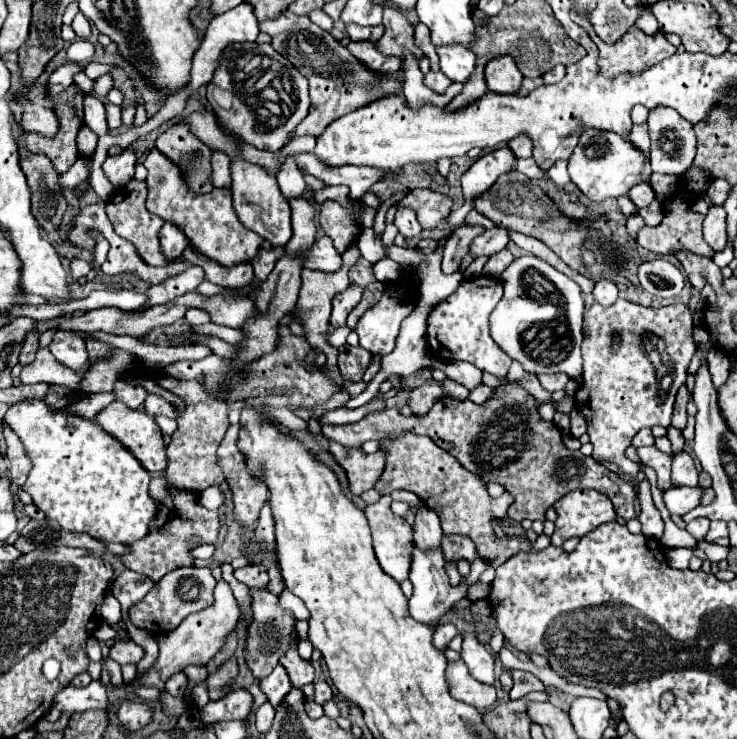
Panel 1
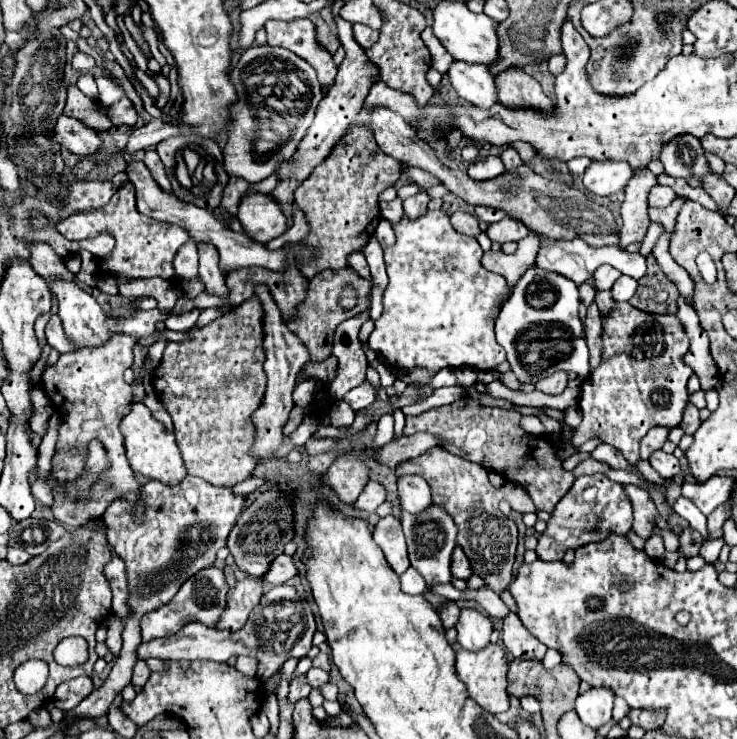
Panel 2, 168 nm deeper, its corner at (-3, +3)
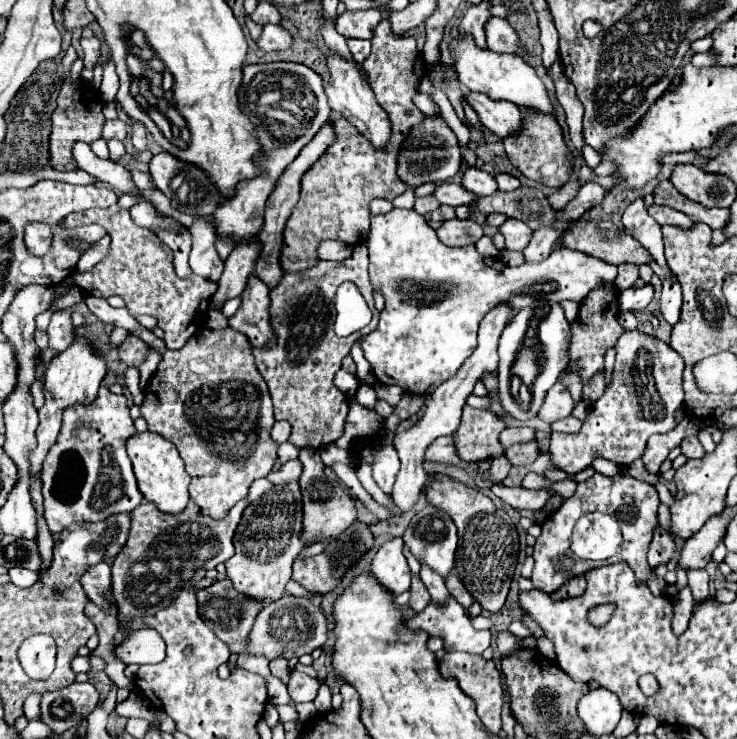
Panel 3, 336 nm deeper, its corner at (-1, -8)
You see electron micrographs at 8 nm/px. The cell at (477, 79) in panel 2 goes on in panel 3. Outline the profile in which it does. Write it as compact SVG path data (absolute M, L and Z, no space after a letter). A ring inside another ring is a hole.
M469 93L467 103L477 111L481 125L487 127L499 139L521 133L523 115L517 105L507 101L491 101L489 97L479 93Z

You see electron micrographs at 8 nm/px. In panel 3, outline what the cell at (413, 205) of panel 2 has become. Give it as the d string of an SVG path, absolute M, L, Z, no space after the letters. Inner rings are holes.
M425 195L425 197L419 197L415 199L415 211L419 215L425 215L429 211L435 211L441 203L437 203L437 199L433 199L433 195Z

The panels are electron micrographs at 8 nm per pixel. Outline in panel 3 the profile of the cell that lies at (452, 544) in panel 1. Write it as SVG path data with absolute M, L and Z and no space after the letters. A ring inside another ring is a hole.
M451 573L445 581L447 581L447 589L449 589L449 593L457 599L457 603L459 603L461 607L469 609L469 607L473 605L473 597L471 597L471 595L469 595L469 591L463 587L461 579L459 579L455 573Z

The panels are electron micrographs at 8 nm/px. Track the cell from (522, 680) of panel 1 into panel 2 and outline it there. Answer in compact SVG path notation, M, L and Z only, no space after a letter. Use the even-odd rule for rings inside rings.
M521 696L521 708L525 712L529 712L533 716L533 720L537 720L537 714L541 710L541 704L539 704L539 698L537 696Z

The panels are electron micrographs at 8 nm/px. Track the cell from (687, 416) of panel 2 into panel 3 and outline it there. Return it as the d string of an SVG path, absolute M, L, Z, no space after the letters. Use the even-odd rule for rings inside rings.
M687 437L687 439L681 443L681 453L683 453L687 459L701 459L701 457L705 457L703 445L699 443L697 437Z

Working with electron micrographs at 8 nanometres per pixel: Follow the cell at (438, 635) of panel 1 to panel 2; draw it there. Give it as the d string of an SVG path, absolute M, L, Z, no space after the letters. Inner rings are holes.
M445 602L445 606L441 608L441 620L443 620L443 626L445 626L445 630L449 630L449 628L453 628L455 624L457 624L457 620L459 620L459 606L455 604L455 602Z

